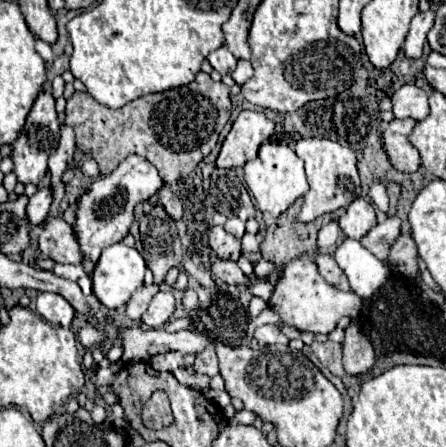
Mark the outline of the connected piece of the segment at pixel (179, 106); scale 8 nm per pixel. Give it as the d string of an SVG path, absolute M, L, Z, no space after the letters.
M204 72L192 84L136 98L118 110L96 102L90 94L76 92L66 104L64 122L74 128L76 146L98 162L102 174L112 172L128 154L138 154L158 168L166 184L176 184L194 172L216 146L224 124L230 120L228 92L226 84L214 82Z

